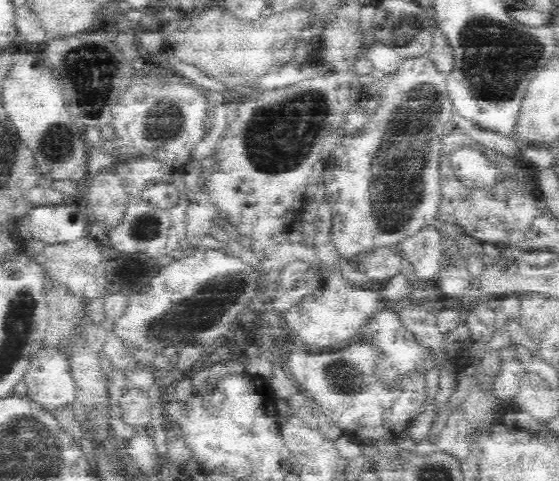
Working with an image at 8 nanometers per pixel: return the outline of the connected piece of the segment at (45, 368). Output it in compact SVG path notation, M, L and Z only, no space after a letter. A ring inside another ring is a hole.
M43 350L39 352L39 360L31 364L33 368L29 370L29 376L23 380L29 386L29 398L37 400L49 410L59 406L71 407L69 402L75 398L75 386L69 378L65 358L43 354Z

